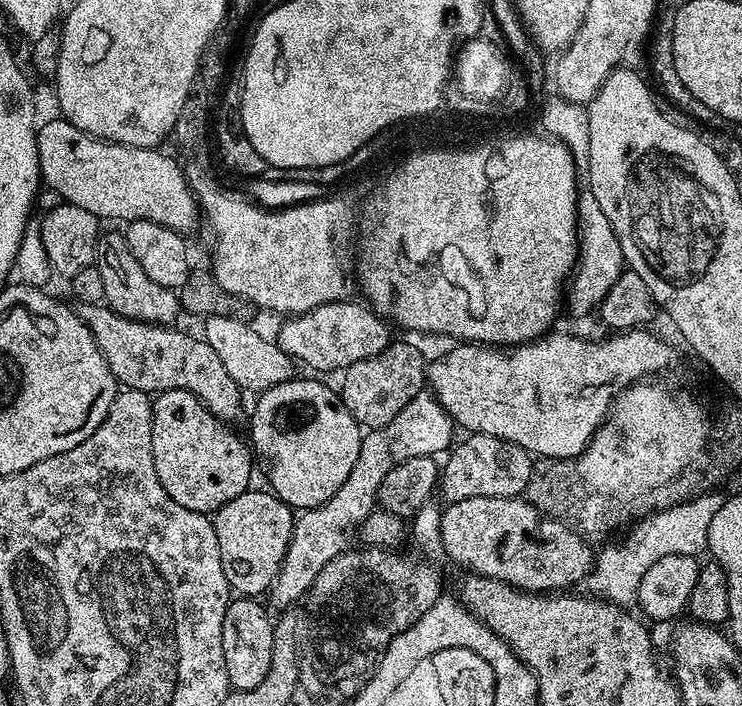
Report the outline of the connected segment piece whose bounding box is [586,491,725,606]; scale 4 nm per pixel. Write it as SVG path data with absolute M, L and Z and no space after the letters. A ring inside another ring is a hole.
M715 491L707 492L632 524L630 528L632 533L621 544L612 544L601 552L599 549L594 567L588 573L587 591L593 597L607 600L610 604L635 605L638 586L642 586L642 578L645 577L646 570L654 566L654 562L666 558L666 554L699 557L700 551L703 553L707 549L710 522L714 522L714 514L718 514L718 510L725 502L725 497L718 495L720 494Z

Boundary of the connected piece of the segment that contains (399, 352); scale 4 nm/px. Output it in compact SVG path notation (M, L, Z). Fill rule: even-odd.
M399 340L388 344L386 350L374 354L374 358L362 358L362 362L354 362L349 368L343 369L344 381L338 384L338 391L346 410L350 410L350 414L354 414L361 429L371 430L386 426L386 422L390 422L390 418L394 418L394 414L398 414L398 410L402 410L402 406L406 406L406 402L413 400L419 392L425 391L426 359L424 360L423 354L414 345Z

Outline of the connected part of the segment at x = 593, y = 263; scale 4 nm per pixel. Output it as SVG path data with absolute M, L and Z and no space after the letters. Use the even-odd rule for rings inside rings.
M584 190L579 193L576 202L576 218L578 221L578 259L566 288L566 308L576 316L588 316L599 309L600 304L610 294L614 282L626 270L622 246L618 242L618 234L614 234L614 226L610 226L610 218L602 214L602 206L598 206L598 198Z

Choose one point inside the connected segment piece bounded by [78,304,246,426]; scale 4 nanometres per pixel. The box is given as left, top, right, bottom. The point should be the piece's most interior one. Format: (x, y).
(153, 358)

